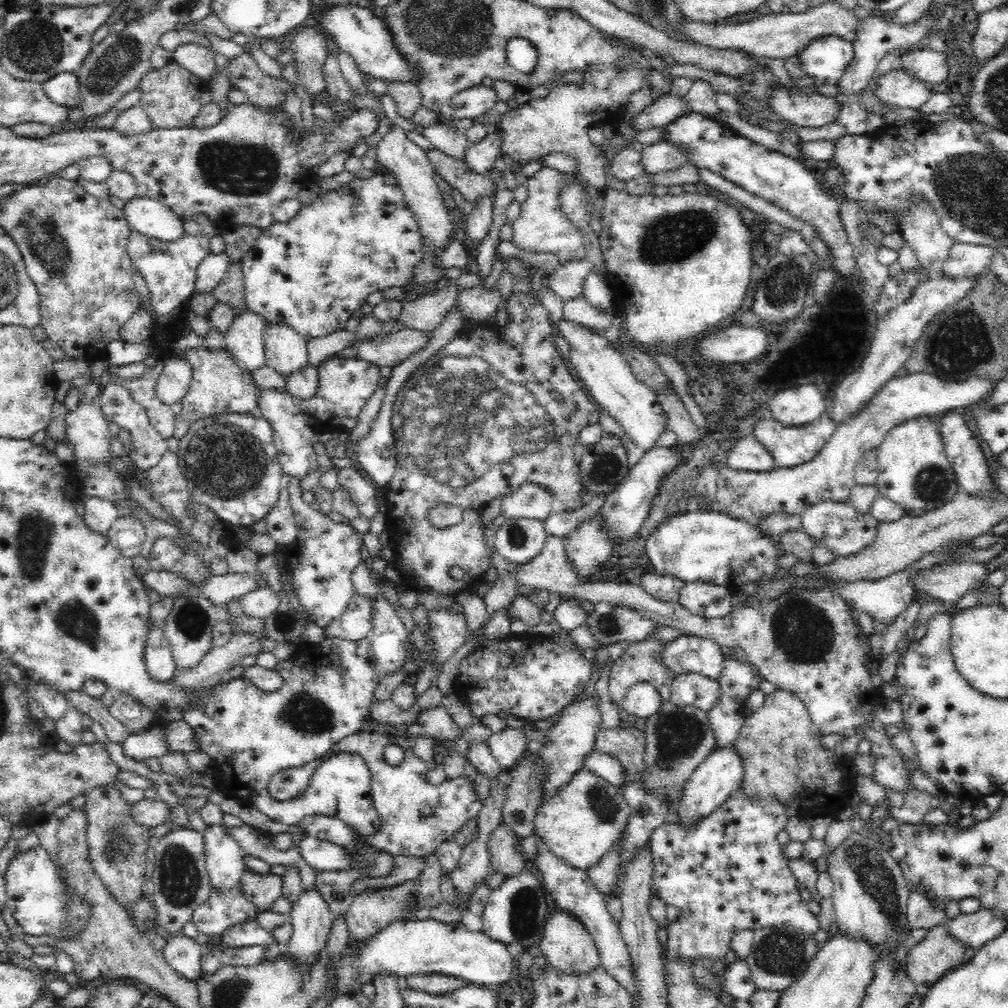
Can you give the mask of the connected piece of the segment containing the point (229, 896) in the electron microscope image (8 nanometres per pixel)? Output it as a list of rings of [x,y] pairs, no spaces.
[[[239,883],[228,890],[212,887],[208,900],[195,908],[191,920],[200,936],[222,936],[231,926],[256,919],[258,913]]]

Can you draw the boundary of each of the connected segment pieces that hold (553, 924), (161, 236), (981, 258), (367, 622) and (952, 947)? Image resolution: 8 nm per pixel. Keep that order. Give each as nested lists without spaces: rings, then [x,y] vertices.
[[[556,911],[544,923],[539,948],[549,962],[550,968],[566,976],[585,975],[601,967],[594,939],[582,927],[582,923],[564,911]]]
[[[134,197],[123,208],[132,231],[163,242],[177,242],[186,235],[180,218],[168,205],[153,198]]]
[[[954,241],[940,275],[948,279],[974,279],[989,266],[995,252],[988,246]]]
[[[355,594],[346,611],[324,629],[324,639],[356,642],[366,638],[374,626],[374,600]]]
[[[942,923],[936,925],[928,930],[920,943],[915,944],[910,950],[908,950],[906,960],[904,960],[904,971],[906,971],[906,977],[912,980],[912,983],[916,986],[932,986],[949,970],[966,962],[964,960],[965,949],[964,945],[948,935],[948,931],[946,931],[946,927],[944,927]]]

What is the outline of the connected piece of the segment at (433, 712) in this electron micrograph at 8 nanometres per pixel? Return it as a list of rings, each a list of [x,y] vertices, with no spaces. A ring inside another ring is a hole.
[[[438,704],[434,708],[420,708],[417,720],[408,725],[407,735],[411,737],[431,737],[440,741],[456,741],[462,730],[454,723],[450,714]]]

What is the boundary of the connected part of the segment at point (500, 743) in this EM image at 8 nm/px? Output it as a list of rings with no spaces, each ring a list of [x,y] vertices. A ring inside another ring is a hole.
[[[511,727],[492,733],[487,741],[491,753],[504,773],[513,770],[518,760],[526,755],[524,748],[528,742],[525,730]]]

